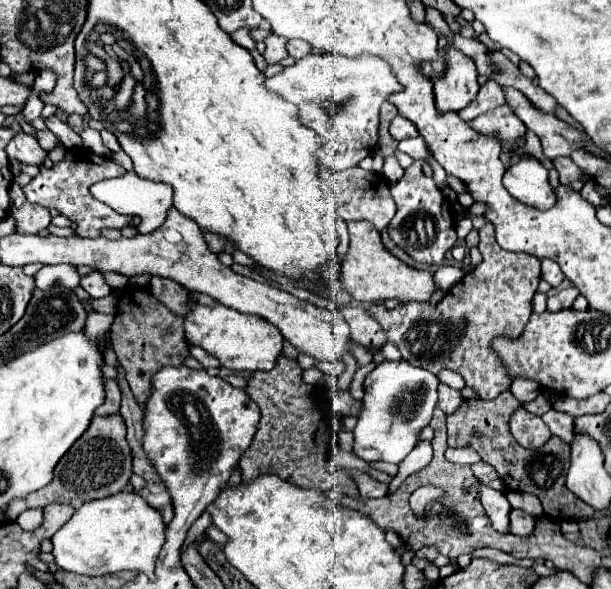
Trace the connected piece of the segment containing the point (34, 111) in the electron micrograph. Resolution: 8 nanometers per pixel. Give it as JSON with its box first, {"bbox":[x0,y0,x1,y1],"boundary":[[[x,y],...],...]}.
{"bbox":[23,79,43,121],"boundary":[[[35,79],[35,85],[33,85],[33,91],[31,91],[31,97],[27,99],[25,103],[25,109],[23,109],[23,115],[27,121],[33,121],[33,119],[39,119],[41,117],[41,111],[43,111],[43,103],[39,99],[39,93],[43,89],[37,85],[37,79]]]}

